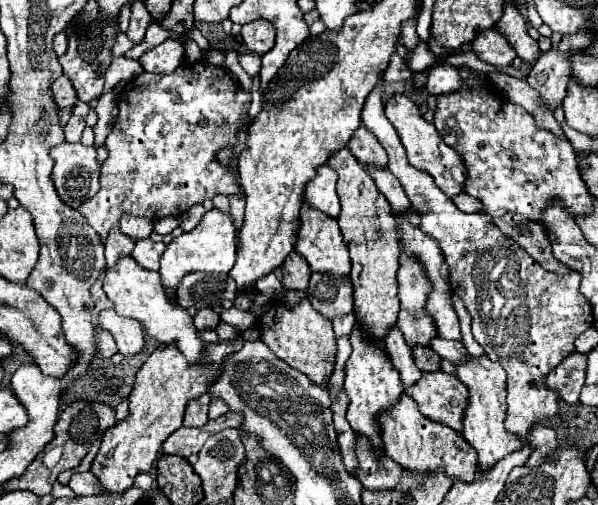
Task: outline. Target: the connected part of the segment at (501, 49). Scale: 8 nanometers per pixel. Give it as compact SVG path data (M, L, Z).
M492 29L482 31L474 39L472 47L474 47L474 53L478 55L480 61L484 61L488 65L494 65L494 67L508 67L516 57L516 53L508 45L508 41L502 39L500 33L494 33Z

